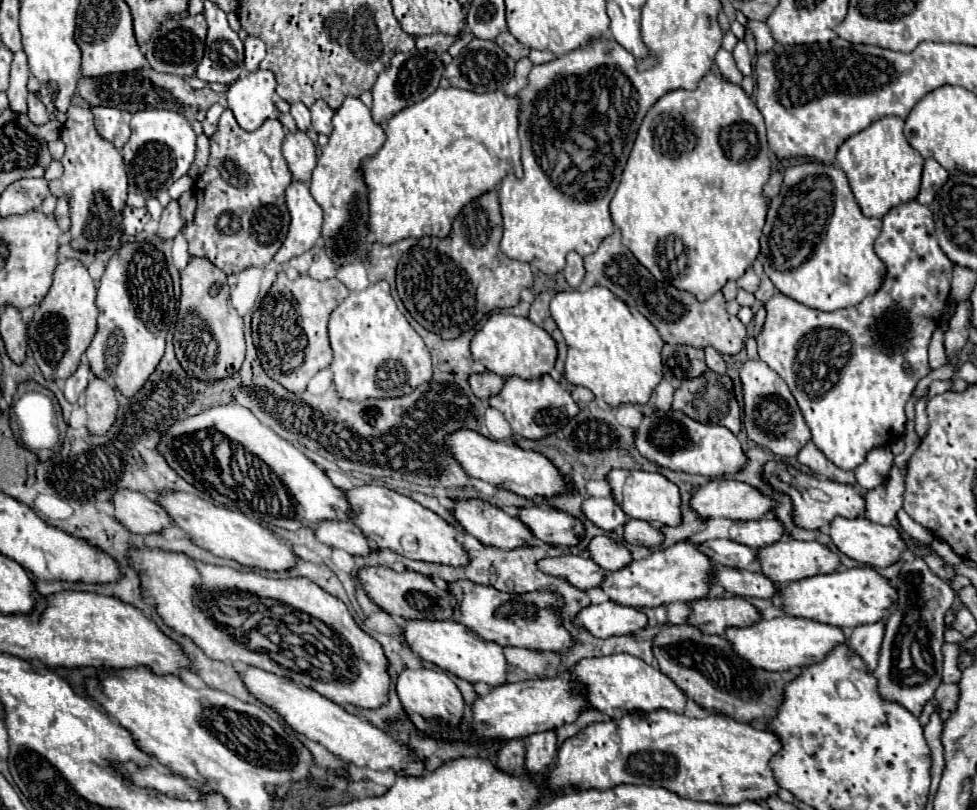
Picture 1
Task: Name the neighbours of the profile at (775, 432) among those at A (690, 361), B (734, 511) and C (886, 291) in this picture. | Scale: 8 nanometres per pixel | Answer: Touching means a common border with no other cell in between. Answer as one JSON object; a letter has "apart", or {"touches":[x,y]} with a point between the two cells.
{"A":"apart","B":"apart","C":{"touches":[791,394]}}

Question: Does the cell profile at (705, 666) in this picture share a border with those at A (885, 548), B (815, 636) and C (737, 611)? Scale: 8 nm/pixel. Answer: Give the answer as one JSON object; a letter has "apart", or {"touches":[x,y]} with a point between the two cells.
{"A":"apart","B":{"touches":[750,663]},"C":{"touches":[702,631]}}

